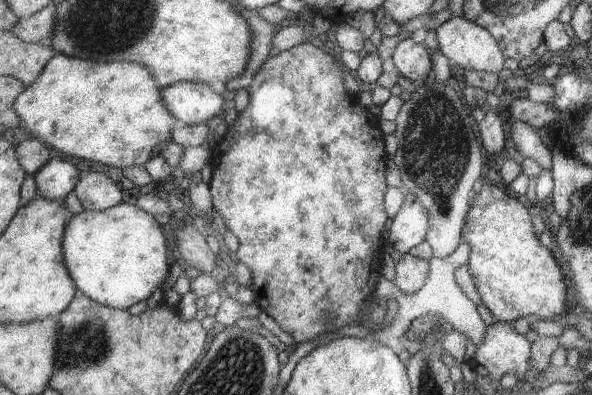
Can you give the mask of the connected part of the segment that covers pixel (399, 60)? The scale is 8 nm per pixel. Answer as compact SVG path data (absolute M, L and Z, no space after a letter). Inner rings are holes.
M411 38L398 41L392 51L392 62L398 73L411 82L424 81L431 69L429 53Z

